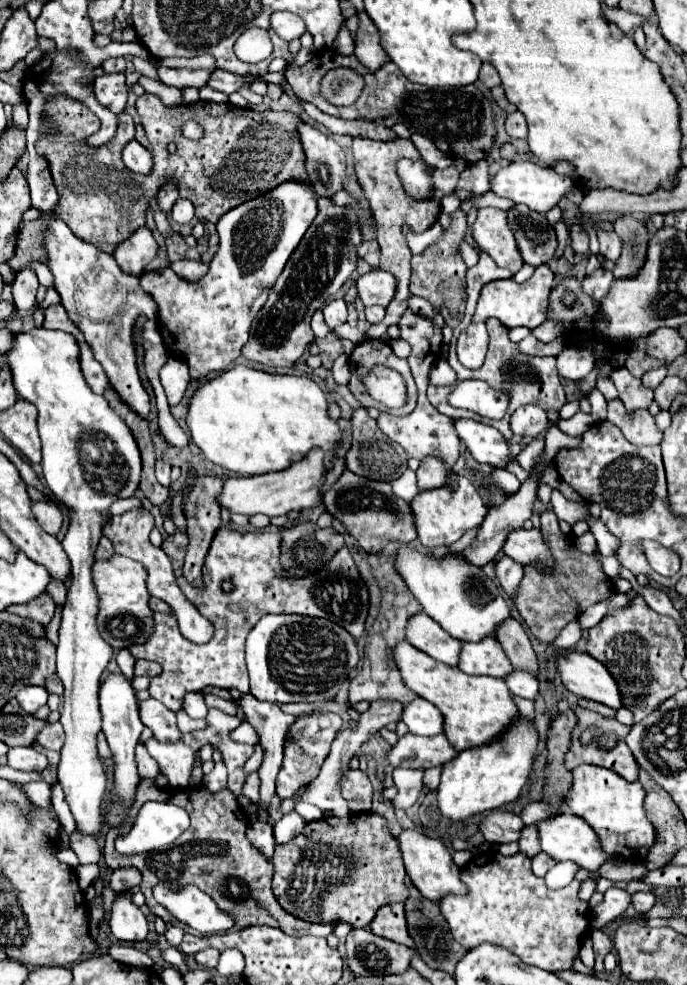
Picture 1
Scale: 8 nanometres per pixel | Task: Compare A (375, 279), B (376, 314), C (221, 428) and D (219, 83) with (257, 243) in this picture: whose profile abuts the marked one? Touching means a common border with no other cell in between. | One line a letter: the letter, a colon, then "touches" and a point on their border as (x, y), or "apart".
A: apart
B: apart
C: touches (220, 372)
D: apart

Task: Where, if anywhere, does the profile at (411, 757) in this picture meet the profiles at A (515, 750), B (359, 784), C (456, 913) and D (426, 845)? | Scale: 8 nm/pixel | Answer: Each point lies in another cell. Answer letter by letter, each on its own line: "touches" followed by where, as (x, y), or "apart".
A: touches (450, 760)
B: apart
C: apart
D: apart

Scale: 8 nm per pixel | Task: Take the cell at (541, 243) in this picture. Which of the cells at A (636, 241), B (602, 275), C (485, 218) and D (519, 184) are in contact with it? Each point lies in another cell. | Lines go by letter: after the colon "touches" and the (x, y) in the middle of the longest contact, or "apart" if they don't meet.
A: apart
B: apart
C: touches (514, 237)
D: touches (530, 209)

